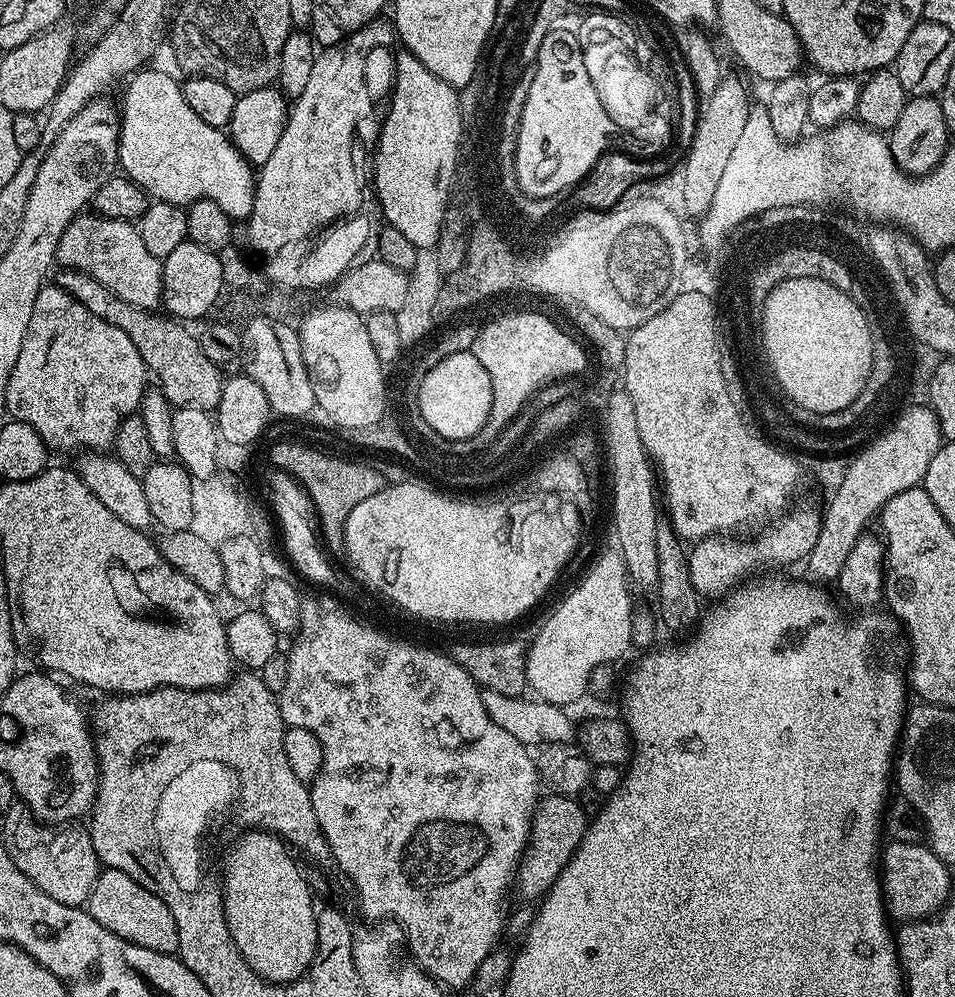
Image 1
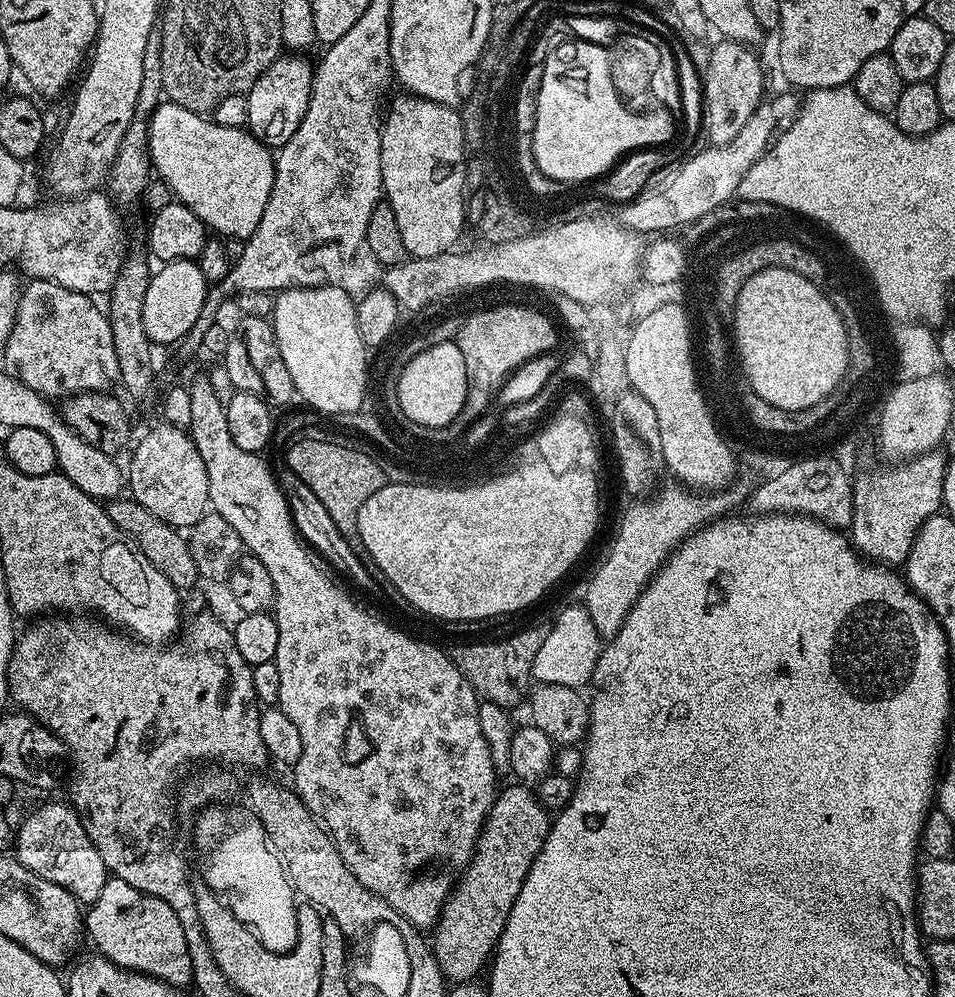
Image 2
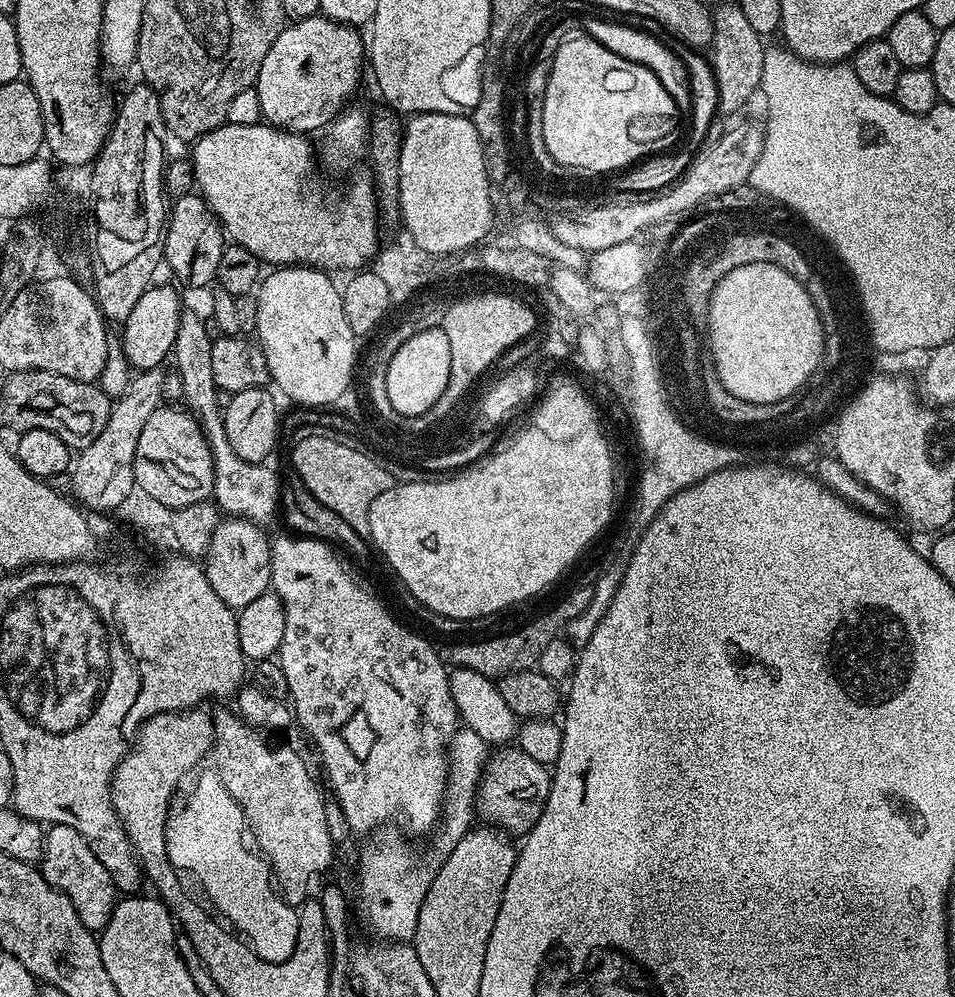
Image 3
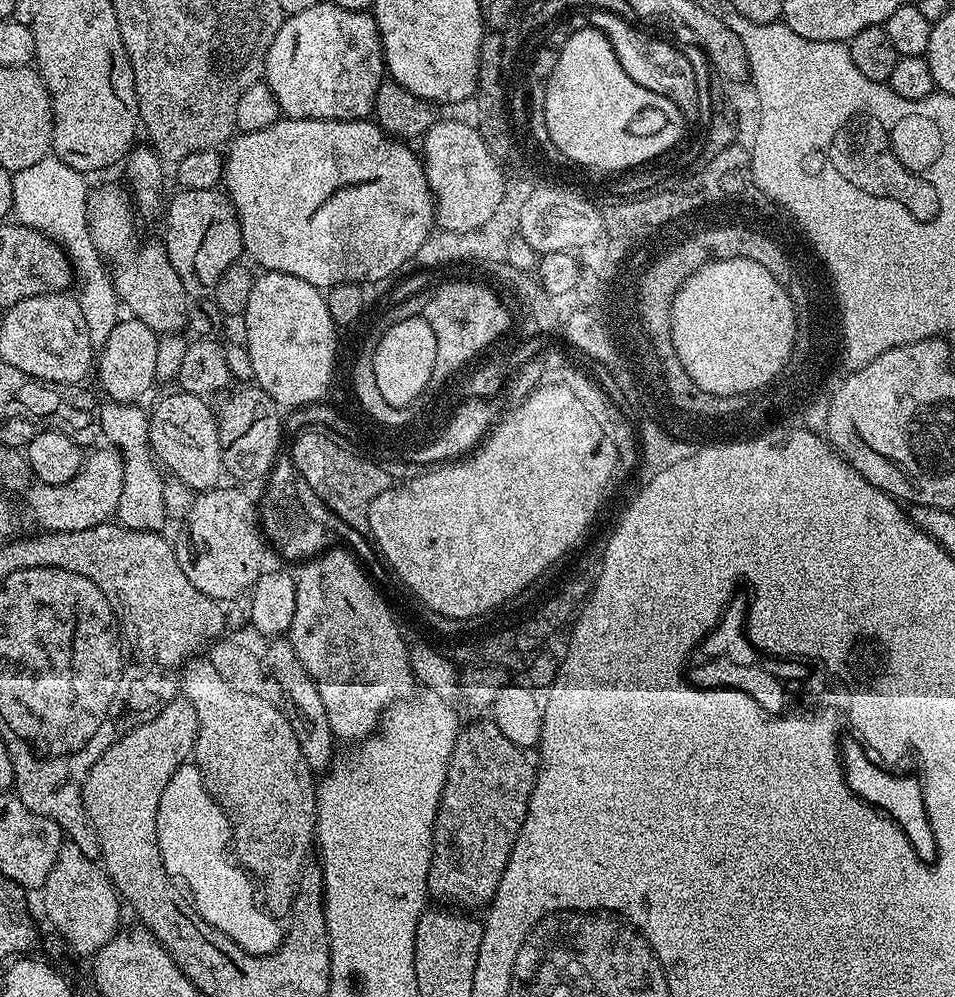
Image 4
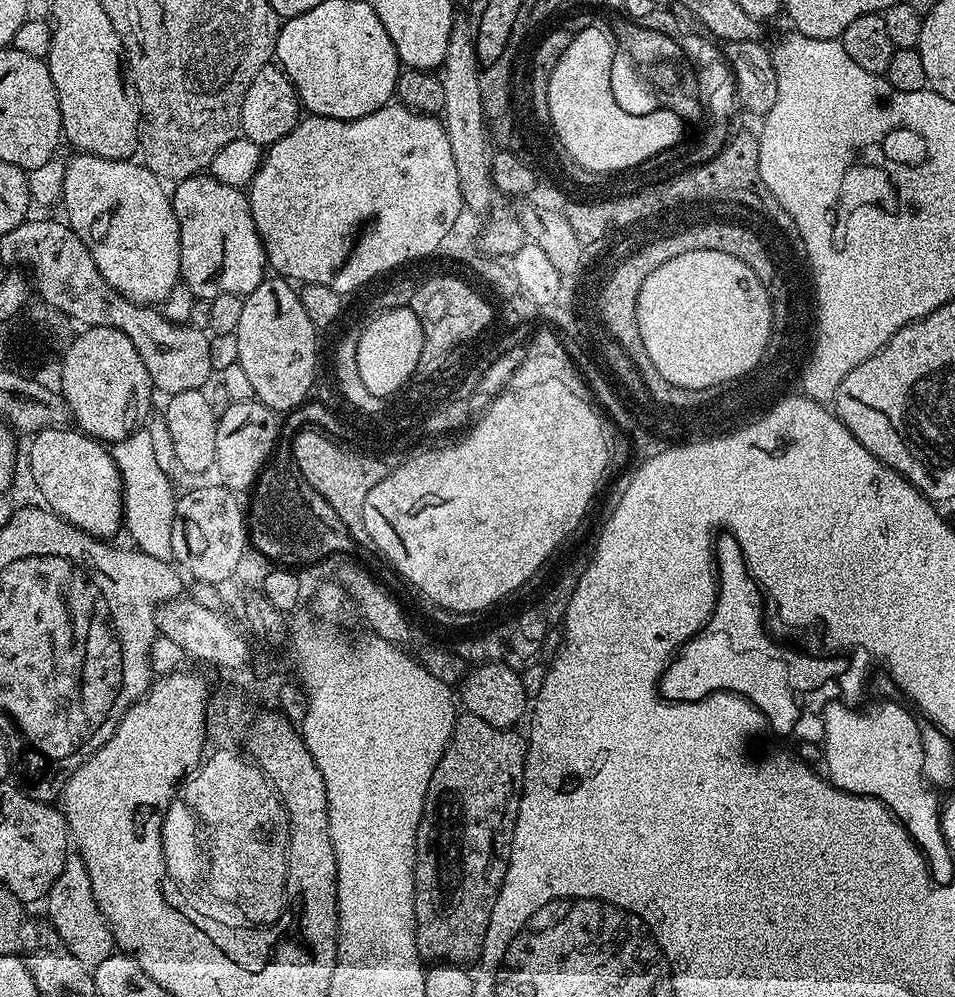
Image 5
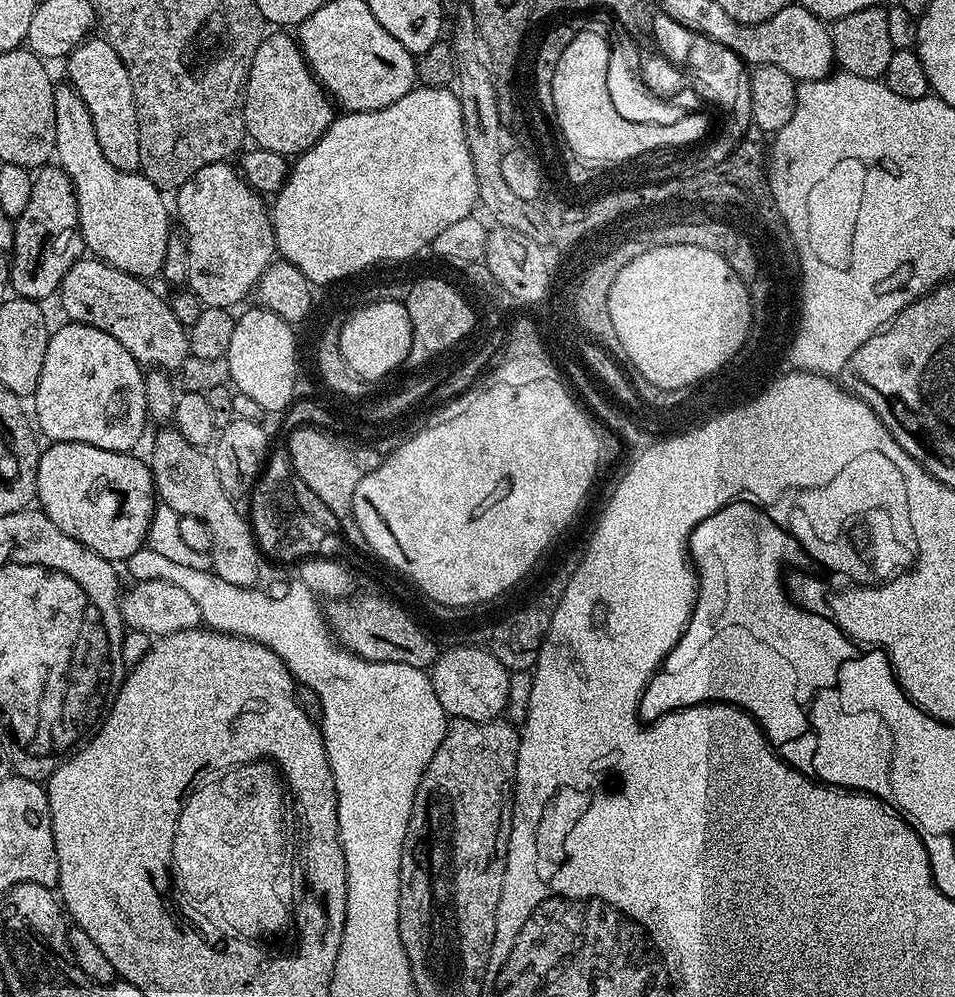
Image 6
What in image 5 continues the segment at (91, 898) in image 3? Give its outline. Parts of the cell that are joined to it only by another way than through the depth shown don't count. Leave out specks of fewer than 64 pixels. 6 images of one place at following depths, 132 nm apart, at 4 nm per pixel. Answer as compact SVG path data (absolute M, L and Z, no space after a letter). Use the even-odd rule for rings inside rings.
M79 854L69 855L64 864L62 874L50 886L46 897L48 904L48 920L51 931L56 933L65 952L69 952L78 962L82 962L85 968L95 970L106 958L114 954L116 939L112 937L112 928L108 919L102 914L98 902L94 898L94 890L90 886L90 874L82 862Z

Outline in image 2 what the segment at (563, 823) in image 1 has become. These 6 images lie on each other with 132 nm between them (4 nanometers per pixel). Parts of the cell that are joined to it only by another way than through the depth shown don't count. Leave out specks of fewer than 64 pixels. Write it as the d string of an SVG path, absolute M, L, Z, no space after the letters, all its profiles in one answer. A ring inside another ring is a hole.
M513 783L509 788L501 787L499 789L496 801L492 803L488 817L484 820L484 828L476 843L476 852L460 879L457 880L452 893L445 900L444 908L440 911L434 931L431 933L432 953L436 955L436 961L442 970L445 981L474 980L481 975L480 971L482 971L481 973L485 971L486 965L496 951L496 944L500 941L502 930L510 918L514 898L518 898L518 890L522 890L522 882L526 882L526 874L548 837L549 809L541 804L539 795L533 789L532 792L528 789L531 787L527 783Z

